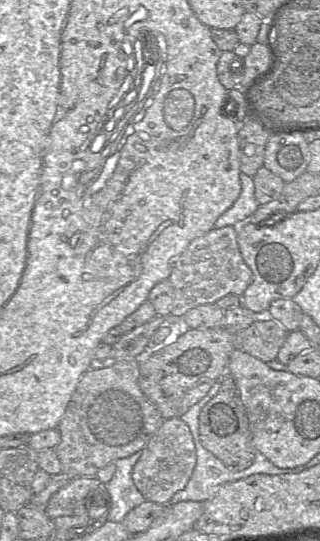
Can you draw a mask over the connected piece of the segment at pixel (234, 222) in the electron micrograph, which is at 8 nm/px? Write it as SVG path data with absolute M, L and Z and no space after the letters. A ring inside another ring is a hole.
M240 173L241 191L234 202L214 224L214 229L226 226L237 227L246 222L259 207L255 198L253 179L244 173Z

